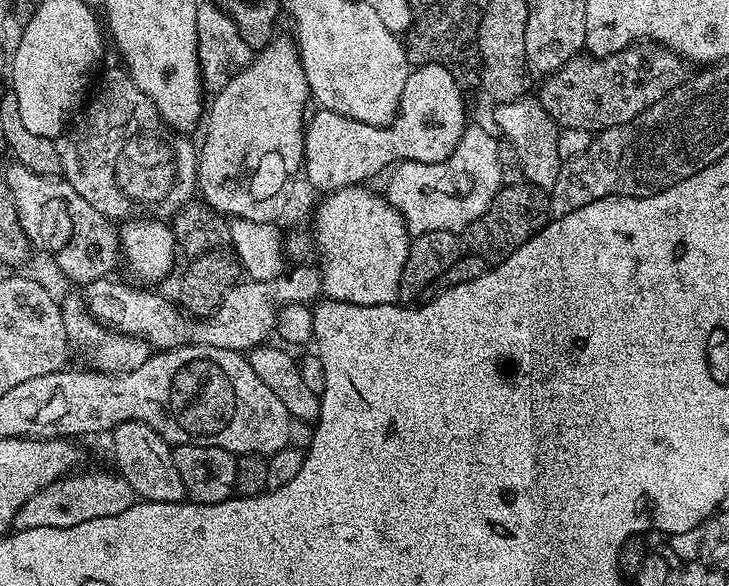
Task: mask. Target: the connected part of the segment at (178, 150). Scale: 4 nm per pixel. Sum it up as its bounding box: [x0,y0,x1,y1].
[56,67,197,222]

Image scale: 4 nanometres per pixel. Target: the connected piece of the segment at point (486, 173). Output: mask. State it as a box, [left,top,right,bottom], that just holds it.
[386,126,502,237]

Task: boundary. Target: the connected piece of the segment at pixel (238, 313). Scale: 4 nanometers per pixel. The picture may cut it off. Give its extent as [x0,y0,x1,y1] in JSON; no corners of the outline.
[82,262,322,352]

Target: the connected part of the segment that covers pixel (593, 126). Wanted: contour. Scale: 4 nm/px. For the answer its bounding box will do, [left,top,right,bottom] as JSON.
[538,46,690,134]

